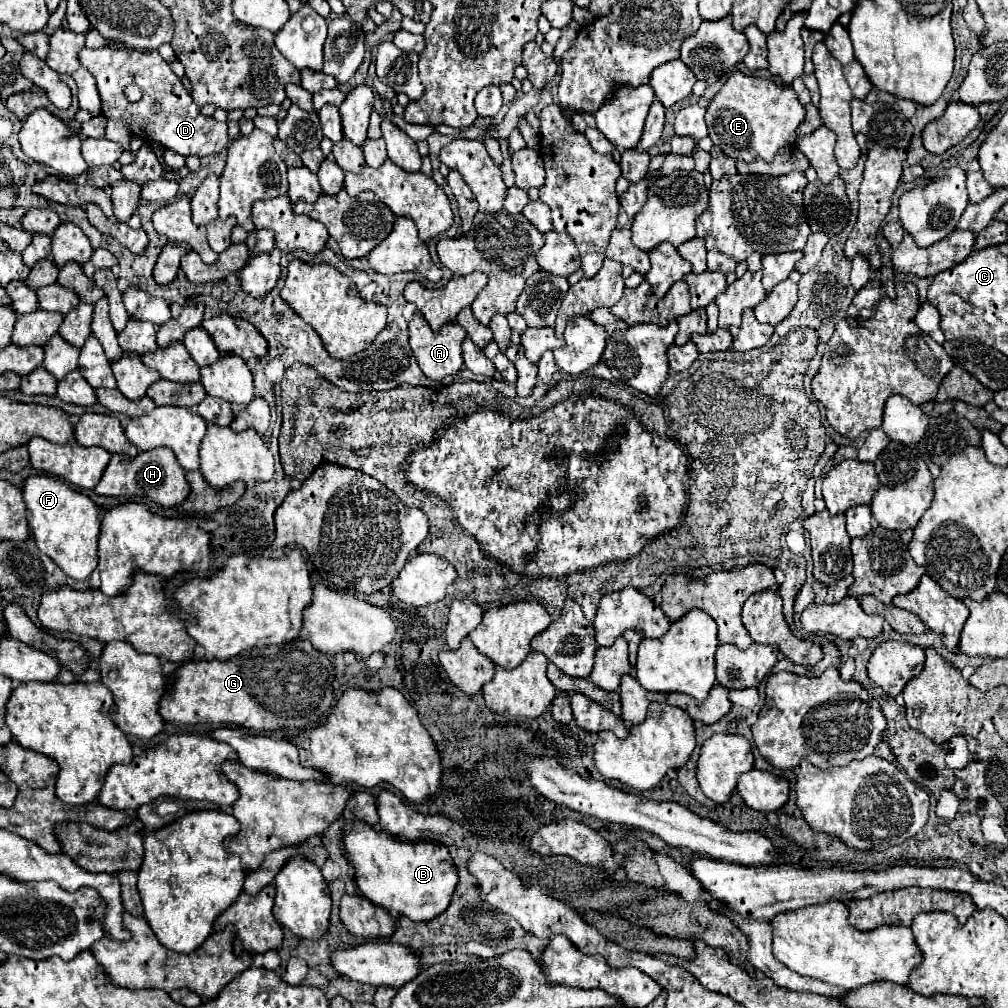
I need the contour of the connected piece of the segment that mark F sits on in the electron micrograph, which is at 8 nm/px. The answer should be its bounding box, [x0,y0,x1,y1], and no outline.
[22,474,100,580]

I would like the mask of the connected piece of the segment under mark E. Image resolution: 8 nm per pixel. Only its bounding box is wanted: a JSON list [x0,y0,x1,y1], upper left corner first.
[706,70,806,162]

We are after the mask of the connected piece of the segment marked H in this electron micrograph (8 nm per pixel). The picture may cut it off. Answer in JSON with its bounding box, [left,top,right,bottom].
[94,446,190,506]

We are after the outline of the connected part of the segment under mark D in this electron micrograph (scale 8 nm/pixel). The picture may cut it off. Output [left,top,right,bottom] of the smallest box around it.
[80,48,228,156]

